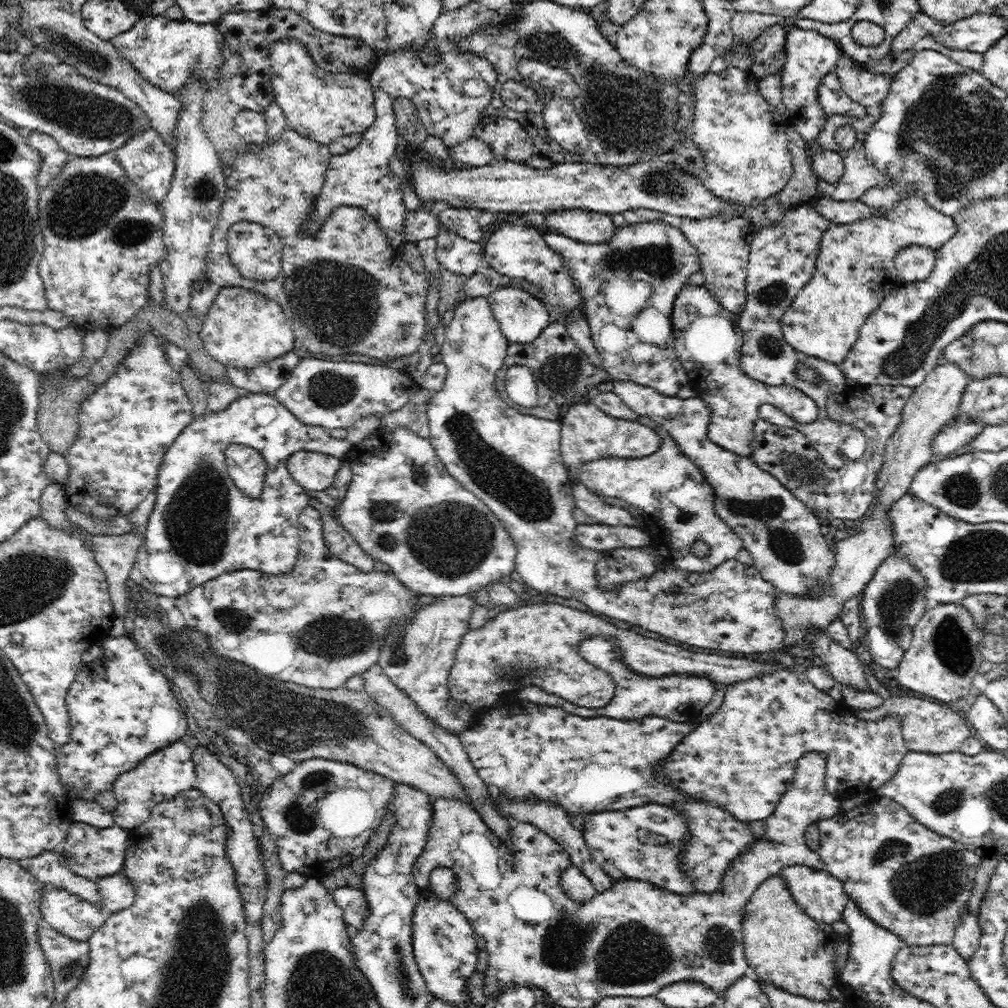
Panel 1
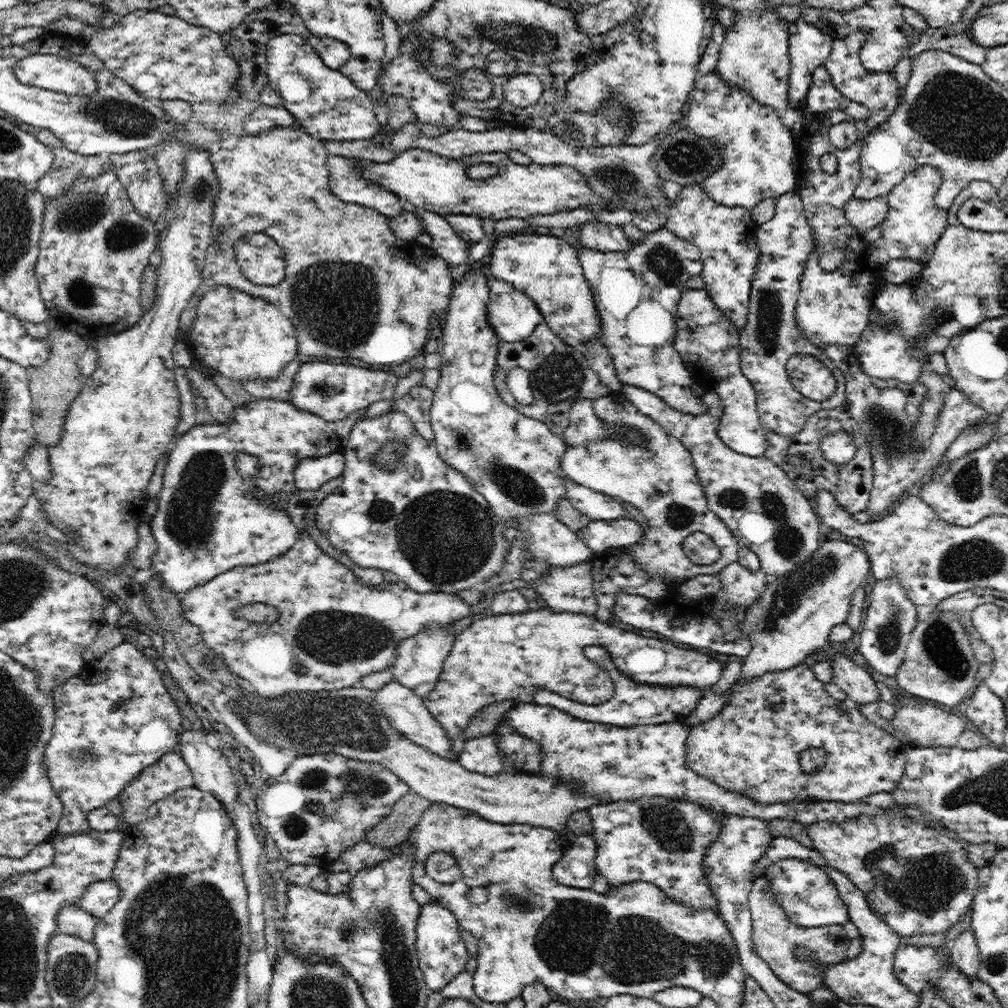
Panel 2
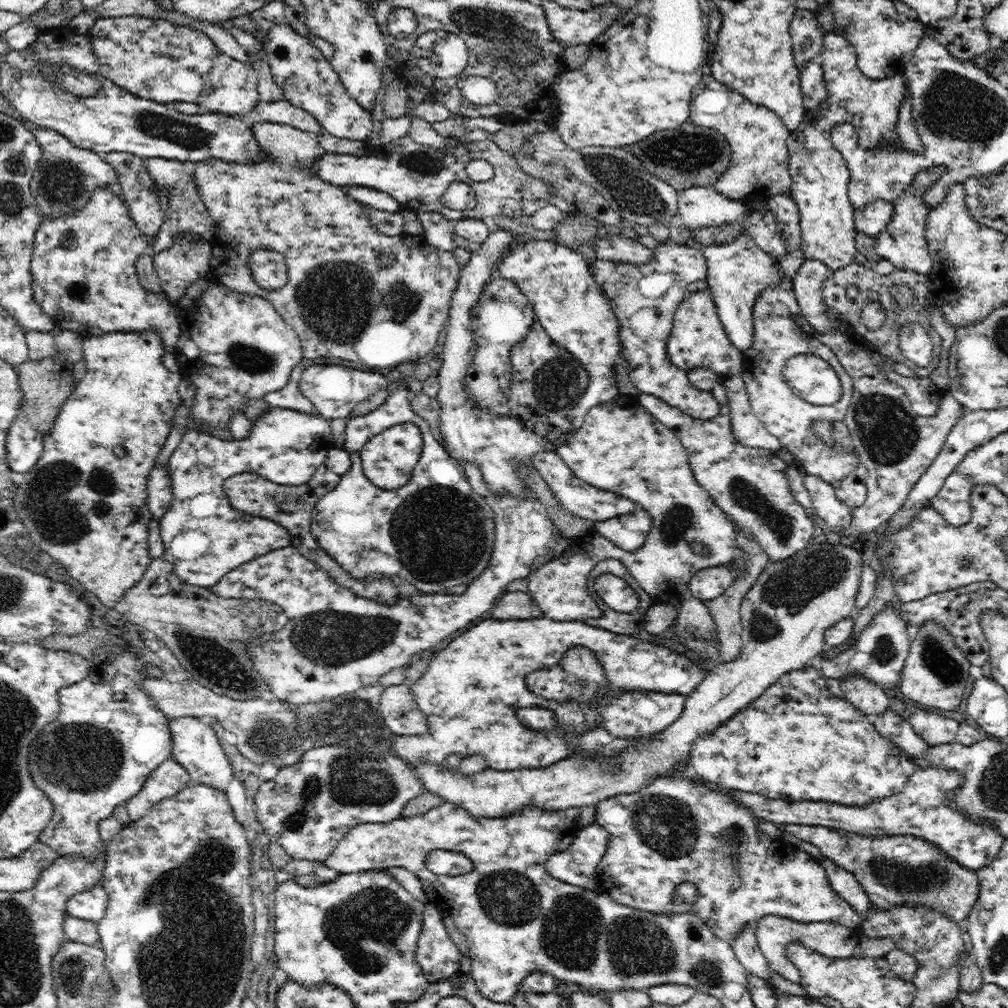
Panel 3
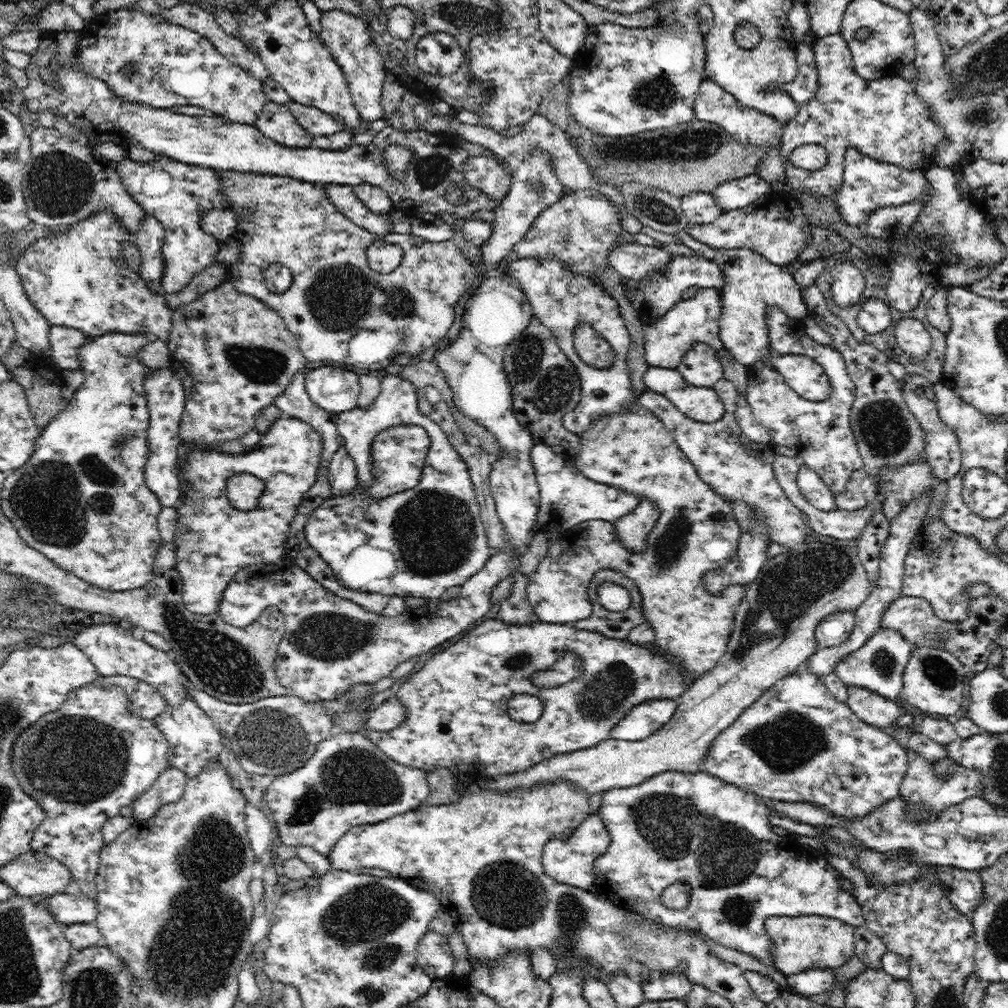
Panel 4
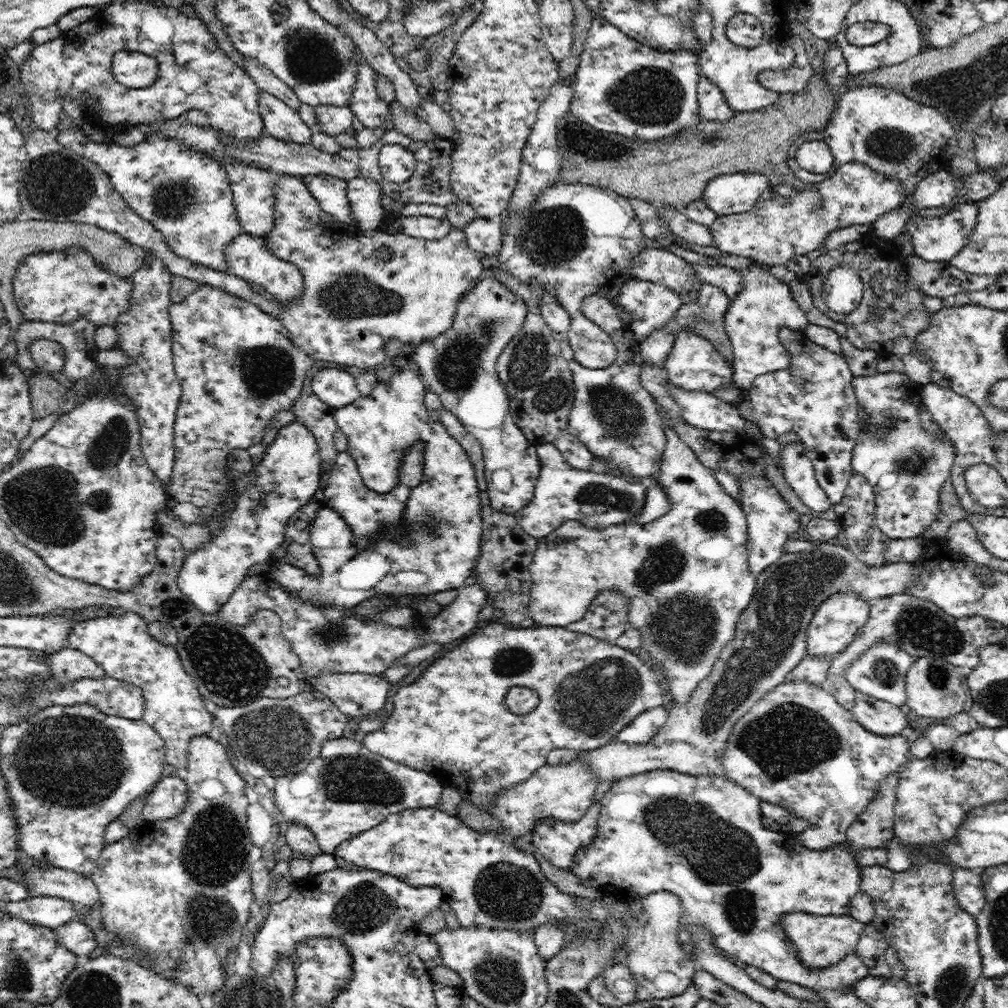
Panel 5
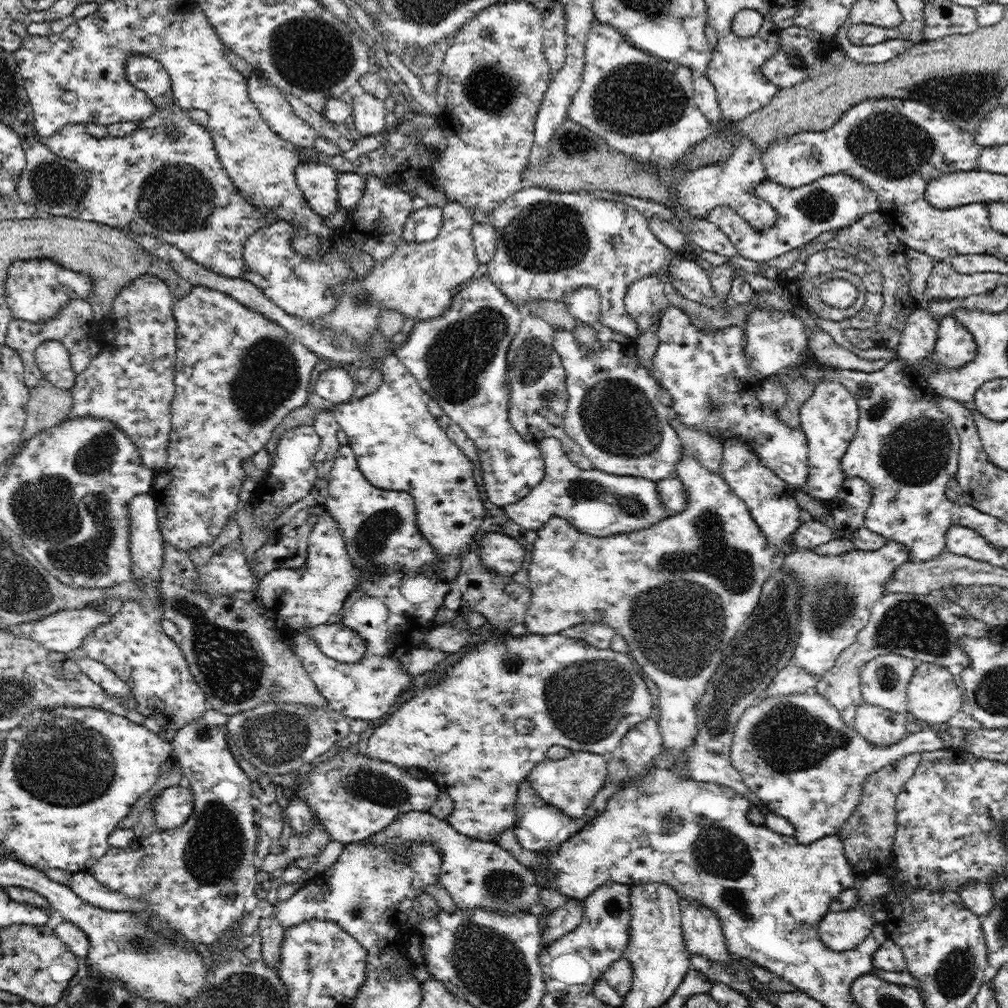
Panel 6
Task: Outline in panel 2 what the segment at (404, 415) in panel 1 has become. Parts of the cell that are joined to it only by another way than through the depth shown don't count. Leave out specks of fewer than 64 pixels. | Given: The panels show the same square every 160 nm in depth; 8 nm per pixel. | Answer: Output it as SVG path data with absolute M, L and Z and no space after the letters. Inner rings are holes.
M417 385L410 389L402 398L396 398L389 403L389 408L405 412L414 423L414 428L426 440L434 440L435 434L430 422L430 409L433 403L433 390Z

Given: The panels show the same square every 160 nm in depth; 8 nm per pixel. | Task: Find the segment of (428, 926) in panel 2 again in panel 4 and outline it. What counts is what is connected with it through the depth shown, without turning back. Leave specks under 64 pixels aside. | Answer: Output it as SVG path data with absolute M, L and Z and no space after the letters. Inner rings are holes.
M429 930L419 941L417 963L433 979L445 980L452 975L452 950L448 938Z

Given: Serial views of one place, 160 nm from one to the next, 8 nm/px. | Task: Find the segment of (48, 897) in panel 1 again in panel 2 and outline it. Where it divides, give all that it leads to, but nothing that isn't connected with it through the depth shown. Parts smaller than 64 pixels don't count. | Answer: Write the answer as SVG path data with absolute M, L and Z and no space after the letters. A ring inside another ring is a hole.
M77 904L62 907L57 916L57 932L74 935L84 941L93 941L93 930L97 919Z

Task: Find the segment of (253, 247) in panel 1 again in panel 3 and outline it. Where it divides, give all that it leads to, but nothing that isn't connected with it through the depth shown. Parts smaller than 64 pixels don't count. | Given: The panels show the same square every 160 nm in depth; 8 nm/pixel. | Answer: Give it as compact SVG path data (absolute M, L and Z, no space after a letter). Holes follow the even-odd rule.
M254 250L250 256L250 271L254 280L266 290L282 288L289 279L285 257L276 250Z

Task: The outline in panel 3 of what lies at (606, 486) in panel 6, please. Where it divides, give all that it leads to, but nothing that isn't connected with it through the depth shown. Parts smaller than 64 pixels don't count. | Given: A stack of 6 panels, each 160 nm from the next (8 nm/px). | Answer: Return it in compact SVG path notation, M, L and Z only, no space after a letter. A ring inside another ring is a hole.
M538 452L536 456L532 456L533 466L540 476L546 481L550 490L558 498L562 506L580 518L586 518L593 521L603 521L620 515L627 515L634 512L636 508L640 508L637 503L632 502L624 495L616 494L611 490L596 488L587 481L578 478L567 464L561 459L561 456L555 452Z

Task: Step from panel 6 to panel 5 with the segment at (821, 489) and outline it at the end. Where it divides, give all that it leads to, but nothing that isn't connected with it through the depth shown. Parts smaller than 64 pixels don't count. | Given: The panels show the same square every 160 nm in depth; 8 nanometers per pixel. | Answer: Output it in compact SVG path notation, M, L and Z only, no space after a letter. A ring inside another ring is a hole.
M780 328L779 341L790 353L793 369L767 372L756 377L748 390L755 422L759 424L764 437L776 439L784 432L796 432L799 441L805 446L815 468L818 484L830 499L832 505L838 504L844 496L848 480L854 474L852 452L856 438L860 434L859 404L852 380L855 377L842 354L830 350L807 339L805 332Z

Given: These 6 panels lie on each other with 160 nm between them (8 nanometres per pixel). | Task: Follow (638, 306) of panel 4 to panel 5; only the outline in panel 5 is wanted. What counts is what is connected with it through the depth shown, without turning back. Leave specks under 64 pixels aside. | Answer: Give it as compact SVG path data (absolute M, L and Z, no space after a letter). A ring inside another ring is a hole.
M693 265L700 284L707 282L719 286L728 295L731 301L736 298L737 292L743 287L743 273L730 266Z

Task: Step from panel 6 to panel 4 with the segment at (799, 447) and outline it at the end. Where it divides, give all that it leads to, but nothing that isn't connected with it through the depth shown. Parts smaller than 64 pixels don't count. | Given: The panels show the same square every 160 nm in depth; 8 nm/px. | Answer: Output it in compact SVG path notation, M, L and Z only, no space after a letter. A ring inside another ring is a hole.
M701 342L692 344L692 348L682 356L676 370L686 383L704 385L706 388L713 388L724 372L718 353ZM799 457L797 461L800 469L796 476L796 484L804 498L818 510L826 512L836 510L835 498L828 485L820 478L820 475L805 466Z

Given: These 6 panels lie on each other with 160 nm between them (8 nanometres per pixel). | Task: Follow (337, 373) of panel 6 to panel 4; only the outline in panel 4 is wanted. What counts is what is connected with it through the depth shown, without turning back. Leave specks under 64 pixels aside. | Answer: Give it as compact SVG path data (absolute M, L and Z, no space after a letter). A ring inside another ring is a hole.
M321 366L306 371L305 389L309 399L332 414L340 414L358 406L359 372Z

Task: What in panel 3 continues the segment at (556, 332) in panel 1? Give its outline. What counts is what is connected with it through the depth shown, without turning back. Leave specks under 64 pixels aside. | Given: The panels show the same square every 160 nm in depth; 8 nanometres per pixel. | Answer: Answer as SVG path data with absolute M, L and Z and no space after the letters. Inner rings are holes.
M538 319L532 324L528 336L512 347L510 360L512 380L508 391L509 414L558 448L575 432L567 414L585 393L588 371L572 353L552 340Z

